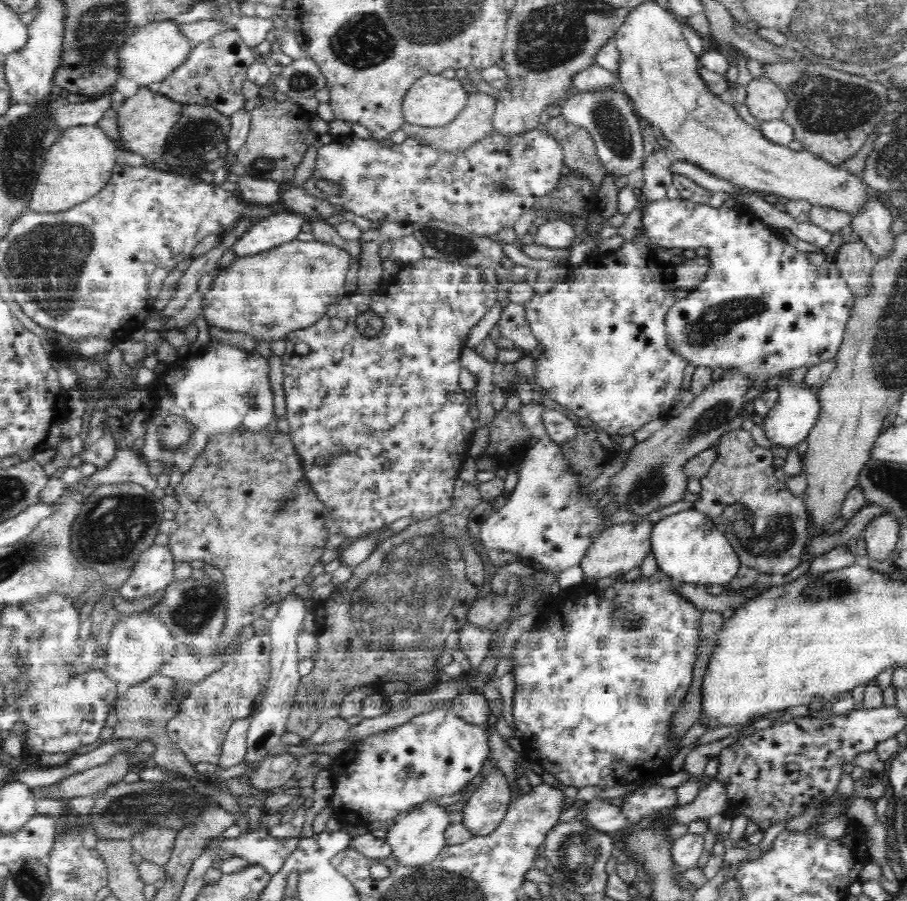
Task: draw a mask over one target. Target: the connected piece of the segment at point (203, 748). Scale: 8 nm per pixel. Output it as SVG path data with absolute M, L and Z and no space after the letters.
M268 633L265 636L255 634L238 645L218 672L194 683L180 702L177 715L168 721L167 733L172 744L181 750L190 764L195 766L205 762L218 766L228 729L235 720L253 714L253 702L268 682L271 673L269 652Z

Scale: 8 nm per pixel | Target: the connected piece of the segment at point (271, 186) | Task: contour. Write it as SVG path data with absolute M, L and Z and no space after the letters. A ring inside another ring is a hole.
M244 174L237 183L237 195L248 203L274 204L280 199L281 188L279 182Z

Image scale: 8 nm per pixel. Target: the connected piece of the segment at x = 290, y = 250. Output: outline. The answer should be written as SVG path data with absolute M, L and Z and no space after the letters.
M297 238L260 254L236 257L229 267L218 269L214 274L210 290L203 294L202 312L210 326L249 333L255 341L283 339L289 332L314 326L327 308L336 302L336 297L345 293L350 264L351 253L346 249L322 241L300 241Z

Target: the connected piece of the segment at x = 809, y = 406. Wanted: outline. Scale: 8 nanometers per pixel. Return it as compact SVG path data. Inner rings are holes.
M804 381L783 382L779 387L778 402L764 416L764 432L766 437L775 446L782 446L789 450L799 442L807 440L807 435L815 427L820 416L820 399L817 398L817 390L810 389Z

